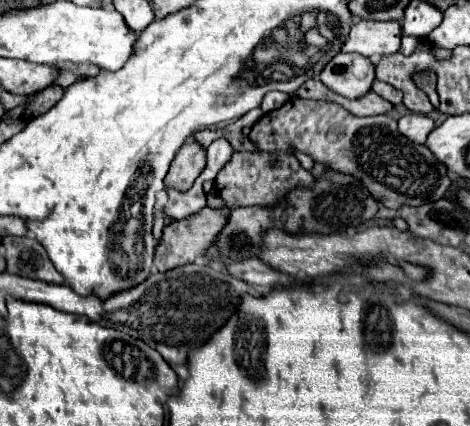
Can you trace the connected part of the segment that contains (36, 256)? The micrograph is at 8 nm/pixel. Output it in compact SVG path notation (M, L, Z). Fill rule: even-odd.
M4 236L2 250L4 250L8 274L64 284L64 276L60 276L52 260L48 260L48 254L44 252L38 240L28 236L20 236L20 238Z

